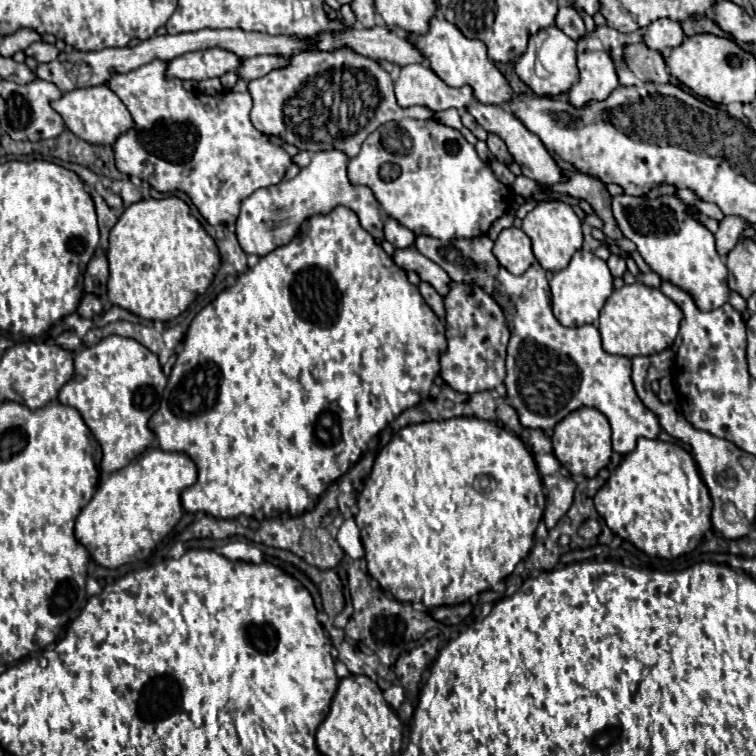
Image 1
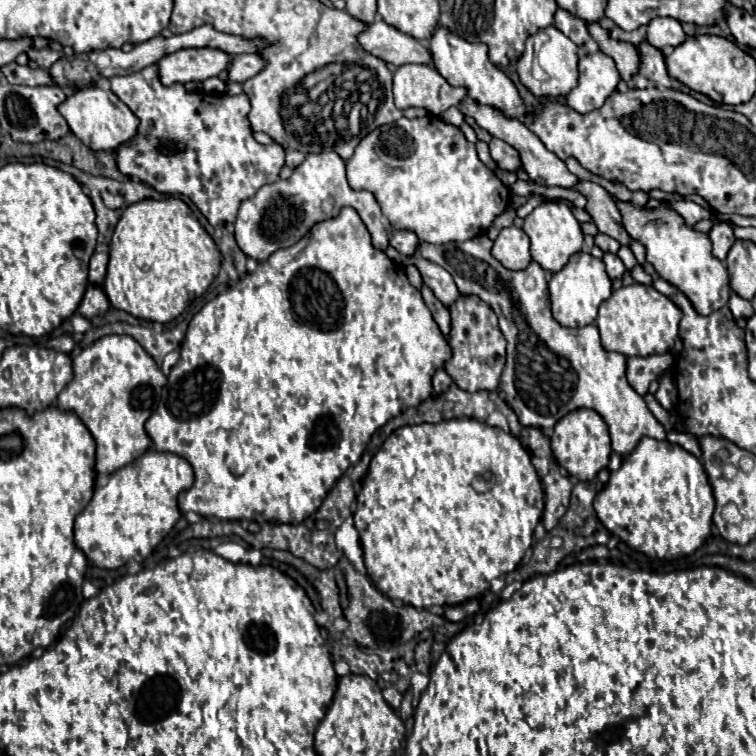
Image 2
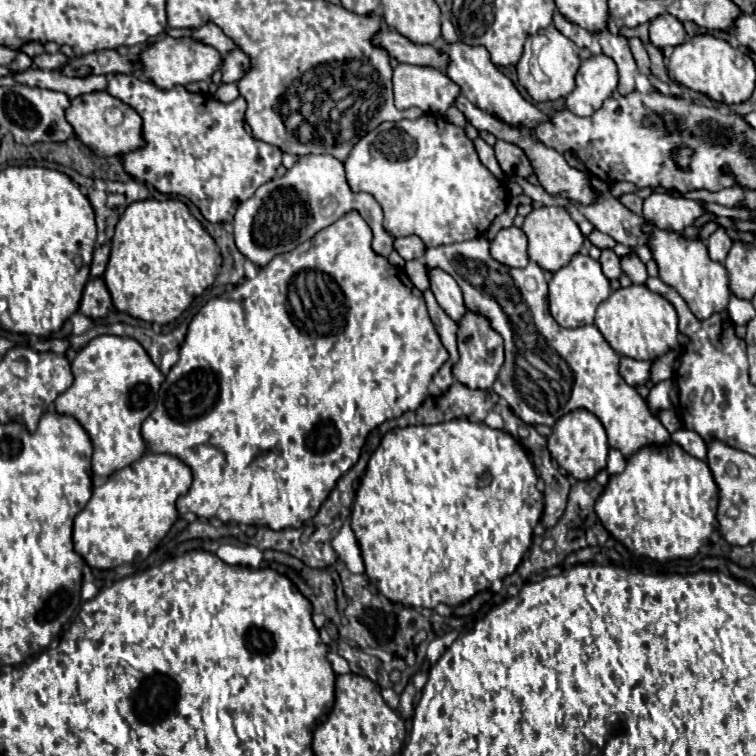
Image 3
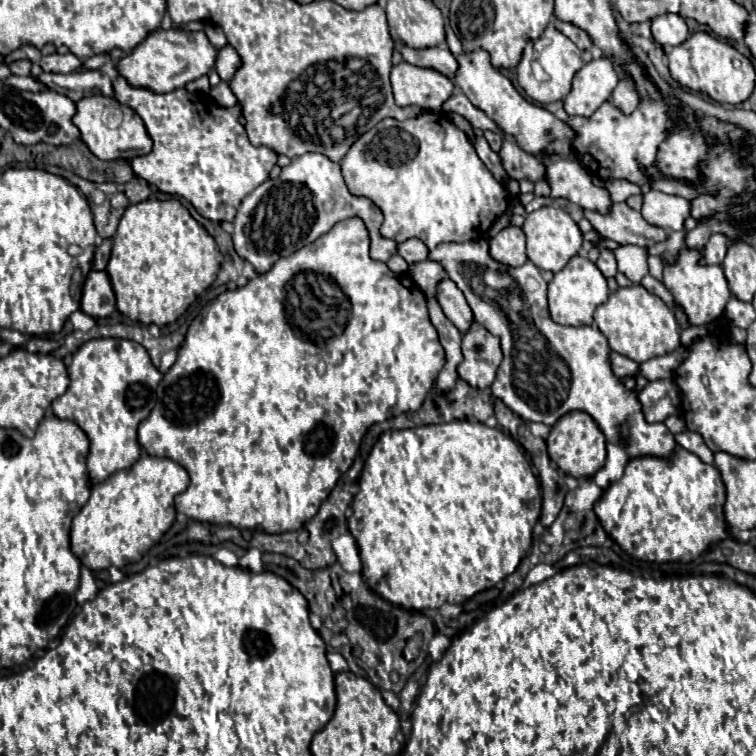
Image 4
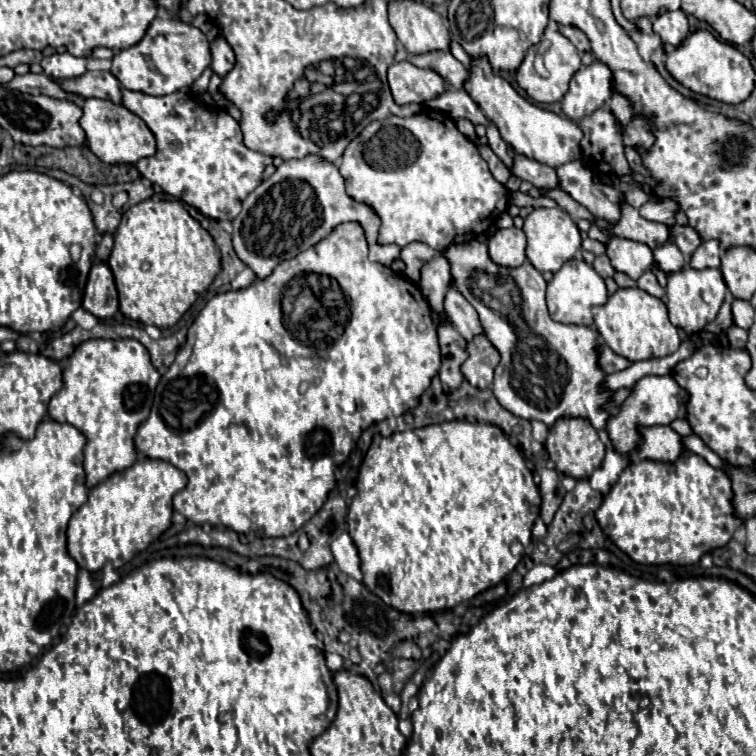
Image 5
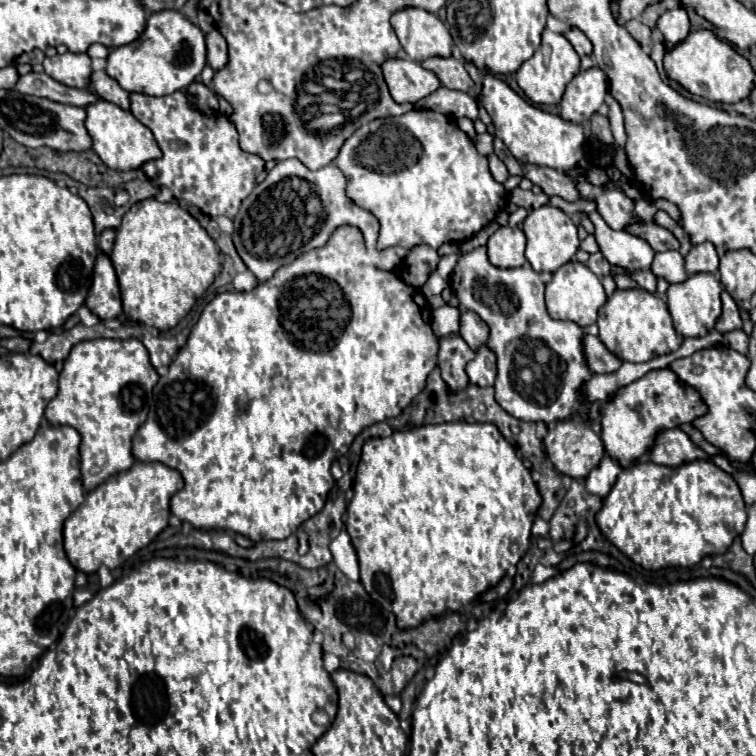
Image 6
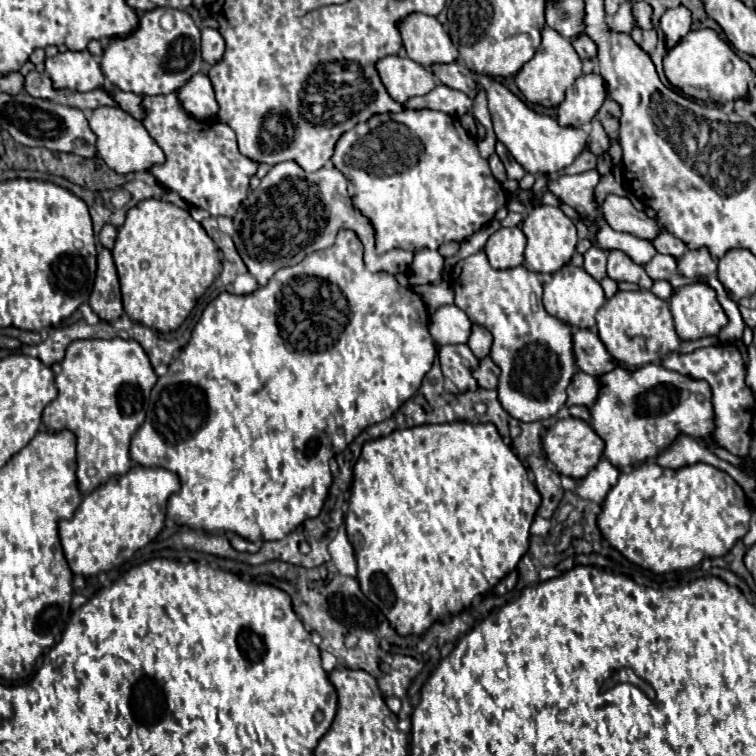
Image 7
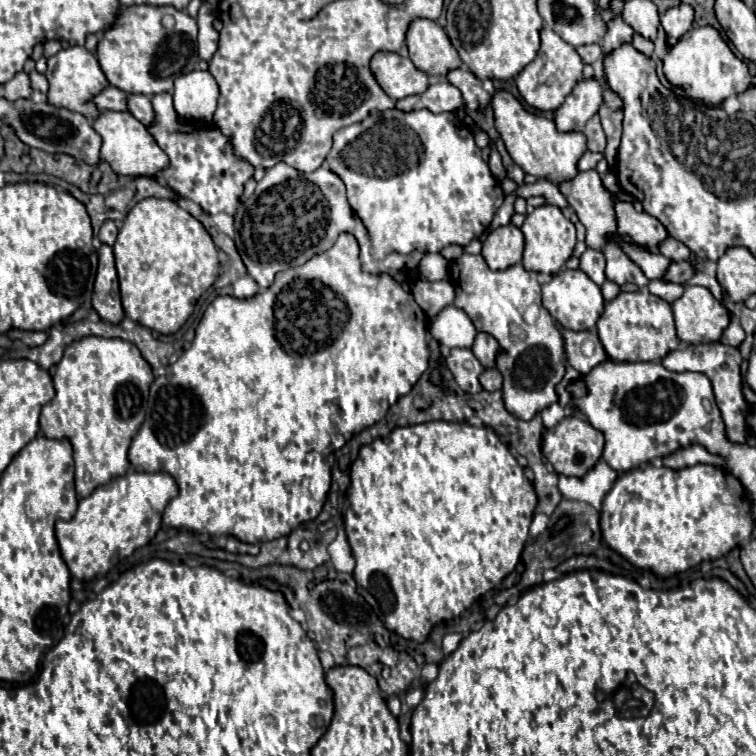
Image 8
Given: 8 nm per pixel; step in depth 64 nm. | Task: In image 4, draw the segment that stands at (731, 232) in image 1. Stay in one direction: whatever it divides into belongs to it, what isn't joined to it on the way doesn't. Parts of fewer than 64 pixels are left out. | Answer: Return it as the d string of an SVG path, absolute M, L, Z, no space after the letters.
M712 234L708 244L700 250L700 264L722 264L728 250L728 238L724 234Z

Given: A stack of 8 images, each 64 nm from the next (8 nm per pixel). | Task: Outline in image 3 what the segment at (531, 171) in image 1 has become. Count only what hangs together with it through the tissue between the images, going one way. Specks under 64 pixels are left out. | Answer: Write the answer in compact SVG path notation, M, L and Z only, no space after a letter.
M460 94L460 96L454 100L454 106L466 116L466 120L468 120L476 130L486 130L486 132L494 134L498 140L506 140L506 142L512 142L512 144L520 144L520 148L524 148L524 152L528 152L528 158L532 160L532 166L536 168L536 176L538 176L542 188L544 188L548 194L552 194L552 196L562 196L562 198L568 198L568 200L572 200L572 202L580 202L580 204L584 204L584 206L588 206L588 204L592 204L592 202L598 200L598 192L590 188L590 176L588 176L588 172L578 170L578 168L572 168L560 152L556 152L554 148L548 148L548 146L544 146L542 142L534 140L524 128L512 128L512 126L500 122L500 120L494 118L492 114L488 114L488 112L480 110L478 106L474 106L464 94Z

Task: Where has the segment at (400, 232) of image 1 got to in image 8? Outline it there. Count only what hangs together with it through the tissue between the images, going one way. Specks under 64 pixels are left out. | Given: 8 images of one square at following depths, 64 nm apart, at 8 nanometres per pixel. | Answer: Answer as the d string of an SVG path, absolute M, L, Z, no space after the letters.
M424 254L420 262L420 280L444 280L448 276L448 260L440 254Z

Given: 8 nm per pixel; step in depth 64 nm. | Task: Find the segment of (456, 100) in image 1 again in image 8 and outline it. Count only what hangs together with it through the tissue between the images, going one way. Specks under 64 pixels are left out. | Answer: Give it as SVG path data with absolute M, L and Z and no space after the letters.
M376 52L370 60L370 70L392 100L400 100L410 94L420 94L428 88L428 76L414 68L410 58L396 52Z

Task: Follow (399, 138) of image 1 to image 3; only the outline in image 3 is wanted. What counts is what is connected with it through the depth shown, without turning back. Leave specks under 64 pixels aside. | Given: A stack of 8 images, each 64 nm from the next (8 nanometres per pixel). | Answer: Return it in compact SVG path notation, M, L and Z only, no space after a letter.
M424 114L418 120L400 120L400 122L382 122L374 130L370 130L358 144L352 148L348 158L344 160L346 180L352 192L368 192L376 198L376 202L384 210L384 230L392 238L402 236L418 236L428 248L440 244L462 242L470 238L482 236L492 220L506 210L506 188L500 180L480 162L472 140L466 132L442 116Z

